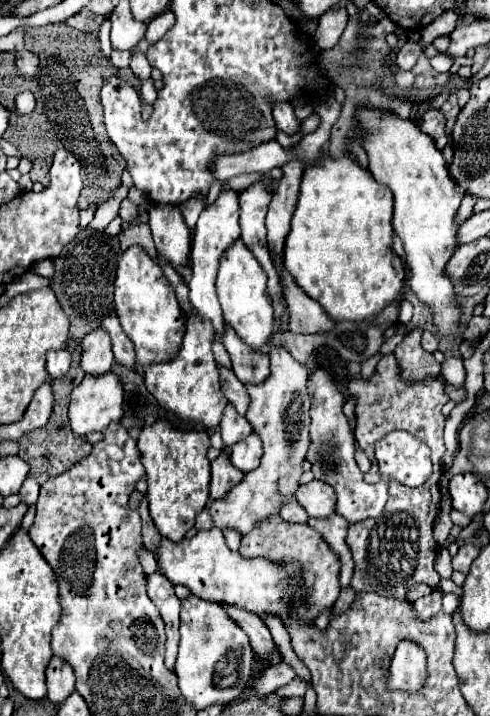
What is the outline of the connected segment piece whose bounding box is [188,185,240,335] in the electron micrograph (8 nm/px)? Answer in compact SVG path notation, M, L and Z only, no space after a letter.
M222 187L220 197L212 203L206 205L204 211L198 217L198 223L194 227L194 237L192 237L192 251L190 251L190 265L192 265L192 277L188 281L190 287L190 301L194 305L194 309L210 319L216 327L216 333L222 335L222 309L216 297L216 271L218 271L218 261L222 257L222 253L230 247L232 241L236 241L240 237L240 225L238 225L238 191L230 189L230 187Z

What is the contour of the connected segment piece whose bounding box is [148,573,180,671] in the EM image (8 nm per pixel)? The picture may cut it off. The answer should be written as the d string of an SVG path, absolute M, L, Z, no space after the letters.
M154 573L148 577L148 597L154 601L154 605L158 607L164 623L166 623L166 667L170 671L174 671L174 663L176 663L176 651L178 651L178 613L180 613L180 599L174 595L174 587L172 583L162 575L162 573Z

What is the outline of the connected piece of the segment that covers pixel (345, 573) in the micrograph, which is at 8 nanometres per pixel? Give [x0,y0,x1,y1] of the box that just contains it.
[308,513,354,587]

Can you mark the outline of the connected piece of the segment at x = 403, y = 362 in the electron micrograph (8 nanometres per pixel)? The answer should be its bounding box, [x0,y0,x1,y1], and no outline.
[394,327,440,381]

